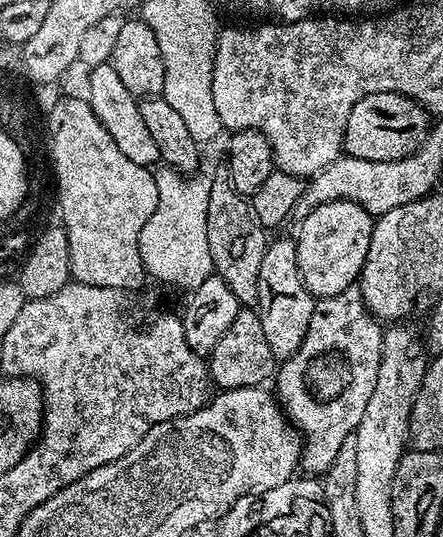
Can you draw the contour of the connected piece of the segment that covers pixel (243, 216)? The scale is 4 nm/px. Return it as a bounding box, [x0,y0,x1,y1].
[205,166,269,306]

